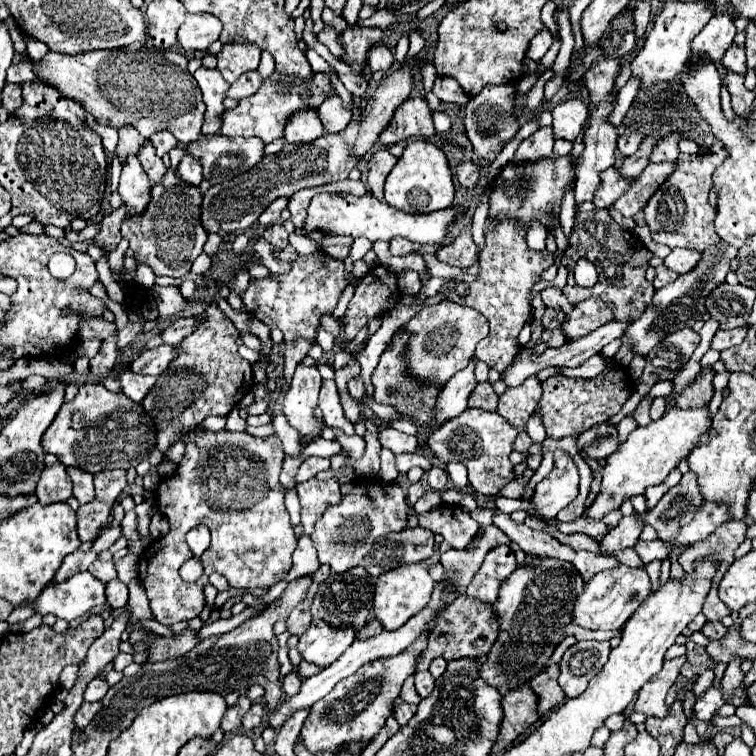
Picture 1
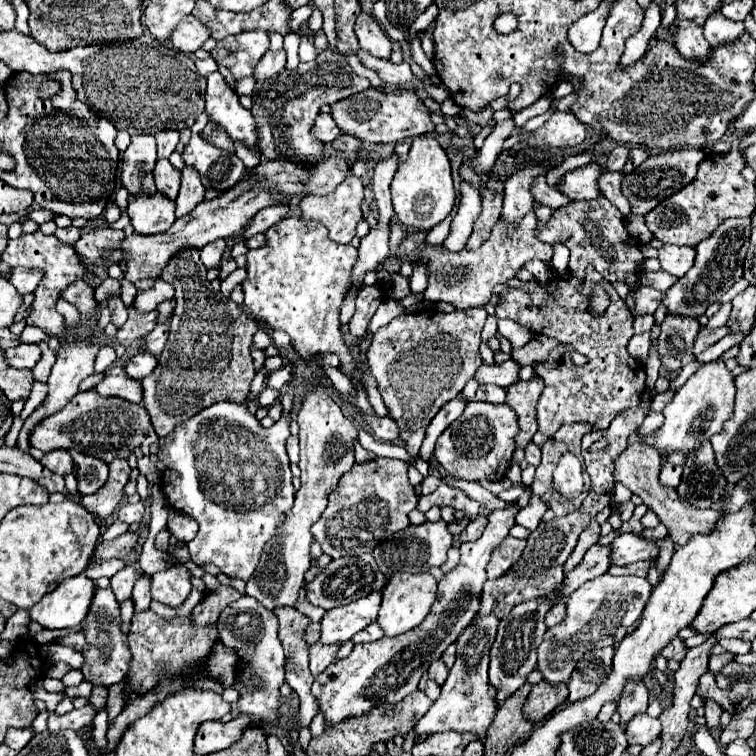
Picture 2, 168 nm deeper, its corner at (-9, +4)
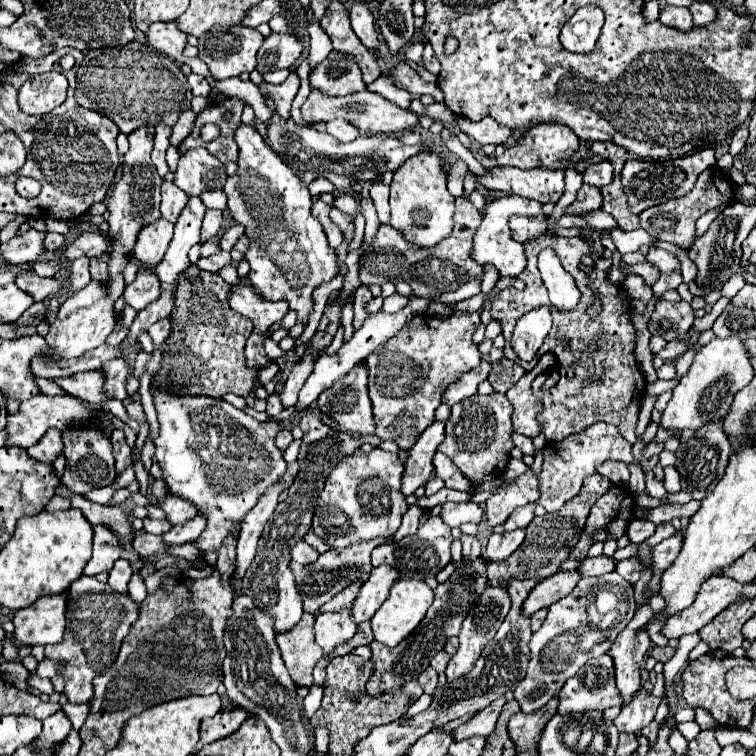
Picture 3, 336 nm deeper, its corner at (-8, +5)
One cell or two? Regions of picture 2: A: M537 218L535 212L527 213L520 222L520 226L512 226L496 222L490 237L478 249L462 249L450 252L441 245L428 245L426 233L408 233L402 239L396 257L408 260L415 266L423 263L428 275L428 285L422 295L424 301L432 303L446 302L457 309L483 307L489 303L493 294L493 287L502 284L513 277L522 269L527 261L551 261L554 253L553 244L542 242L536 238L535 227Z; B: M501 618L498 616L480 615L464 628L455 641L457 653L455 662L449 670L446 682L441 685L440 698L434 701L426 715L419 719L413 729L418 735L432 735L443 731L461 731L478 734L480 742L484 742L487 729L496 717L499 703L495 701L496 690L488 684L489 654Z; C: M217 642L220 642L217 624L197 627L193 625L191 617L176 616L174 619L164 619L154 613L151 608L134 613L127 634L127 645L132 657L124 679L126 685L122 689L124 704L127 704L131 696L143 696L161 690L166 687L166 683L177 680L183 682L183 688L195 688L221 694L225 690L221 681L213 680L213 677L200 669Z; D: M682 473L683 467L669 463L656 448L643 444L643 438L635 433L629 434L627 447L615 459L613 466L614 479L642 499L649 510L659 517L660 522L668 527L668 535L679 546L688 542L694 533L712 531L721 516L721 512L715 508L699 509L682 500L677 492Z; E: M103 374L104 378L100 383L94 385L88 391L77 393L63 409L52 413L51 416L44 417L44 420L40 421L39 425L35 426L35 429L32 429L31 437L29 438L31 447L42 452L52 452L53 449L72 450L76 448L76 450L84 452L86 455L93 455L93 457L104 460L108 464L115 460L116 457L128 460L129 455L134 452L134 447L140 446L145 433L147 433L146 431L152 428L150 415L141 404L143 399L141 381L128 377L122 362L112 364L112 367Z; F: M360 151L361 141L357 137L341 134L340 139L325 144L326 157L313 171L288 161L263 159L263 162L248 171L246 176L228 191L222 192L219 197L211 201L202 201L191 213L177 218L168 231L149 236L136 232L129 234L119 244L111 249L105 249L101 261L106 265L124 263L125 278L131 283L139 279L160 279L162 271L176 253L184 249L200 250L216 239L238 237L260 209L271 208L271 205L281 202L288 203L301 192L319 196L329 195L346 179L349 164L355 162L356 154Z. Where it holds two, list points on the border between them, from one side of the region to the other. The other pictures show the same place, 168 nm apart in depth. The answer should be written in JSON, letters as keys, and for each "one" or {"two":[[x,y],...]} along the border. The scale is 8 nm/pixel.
{"A":"one","B":"one","C":"one","D":{"two":[[664,458],[658,479],[663,484],[676,488]]},"E":{"two":[[92,389],[102,396],[117,396],[140,404]]},"F":"one"}

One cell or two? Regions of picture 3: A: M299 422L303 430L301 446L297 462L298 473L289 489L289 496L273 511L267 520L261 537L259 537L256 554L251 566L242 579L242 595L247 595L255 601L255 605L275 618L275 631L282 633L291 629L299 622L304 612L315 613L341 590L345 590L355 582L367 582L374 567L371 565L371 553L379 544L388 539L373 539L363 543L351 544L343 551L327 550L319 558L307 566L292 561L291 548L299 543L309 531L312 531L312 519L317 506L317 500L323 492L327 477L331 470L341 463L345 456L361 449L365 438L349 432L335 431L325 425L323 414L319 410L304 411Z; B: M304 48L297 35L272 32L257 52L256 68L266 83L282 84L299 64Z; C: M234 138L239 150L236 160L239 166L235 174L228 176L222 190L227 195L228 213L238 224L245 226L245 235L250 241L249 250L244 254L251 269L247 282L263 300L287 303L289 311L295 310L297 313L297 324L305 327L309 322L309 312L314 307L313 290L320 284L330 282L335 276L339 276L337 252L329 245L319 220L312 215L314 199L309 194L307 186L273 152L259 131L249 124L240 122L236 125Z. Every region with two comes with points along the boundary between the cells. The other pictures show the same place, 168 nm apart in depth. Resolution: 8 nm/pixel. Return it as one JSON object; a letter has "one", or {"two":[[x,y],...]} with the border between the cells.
{"A":{"two":[[291,560],[290,568],[296,581],[296,587],[304,611]]},"B":{"two":[[290,69],[286,67],[273,69],[263,74]]},"C":"one"}

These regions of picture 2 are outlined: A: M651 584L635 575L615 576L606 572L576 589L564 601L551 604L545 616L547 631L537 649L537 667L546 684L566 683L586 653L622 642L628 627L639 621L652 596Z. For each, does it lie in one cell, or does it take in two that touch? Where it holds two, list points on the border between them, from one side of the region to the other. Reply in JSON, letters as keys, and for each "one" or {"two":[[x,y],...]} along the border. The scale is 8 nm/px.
{"A":{"two":[[564,601],[565,615],[560,621],[547,628]]}}

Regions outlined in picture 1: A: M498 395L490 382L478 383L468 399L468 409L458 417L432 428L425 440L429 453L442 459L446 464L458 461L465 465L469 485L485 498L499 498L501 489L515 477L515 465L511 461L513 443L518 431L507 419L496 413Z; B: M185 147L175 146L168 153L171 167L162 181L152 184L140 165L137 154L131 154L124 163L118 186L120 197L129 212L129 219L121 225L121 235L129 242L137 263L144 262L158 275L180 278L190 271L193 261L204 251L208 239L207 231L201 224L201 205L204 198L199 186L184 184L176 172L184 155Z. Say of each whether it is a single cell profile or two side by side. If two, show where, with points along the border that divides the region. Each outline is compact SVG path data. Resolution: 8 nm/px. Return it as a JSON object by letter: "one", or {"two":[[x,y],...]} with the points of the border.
{"A":{"two":[[468,408],[476,407],[495,412]]},"B":{"two":[[152,184],[149,190],[149,199],[144,210],[140,215],[129,217]]}}

